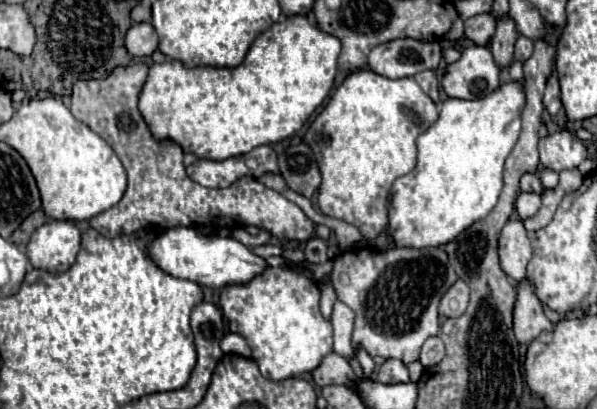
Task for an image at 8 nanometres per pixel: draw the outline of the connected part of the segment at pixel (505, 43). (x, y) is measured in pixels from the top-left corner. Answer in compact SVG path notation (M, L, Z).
M502 17L498 19L498 27L496 33L490 41L490 51L494 55L496 65L504 71L512 65L514 61L514 43L518 39L518 31L514 27L514 21L510 17Z

